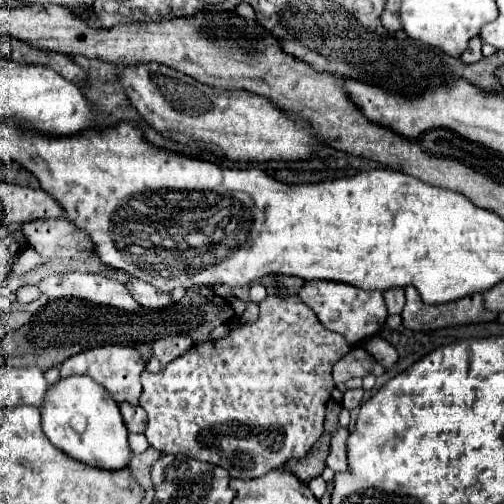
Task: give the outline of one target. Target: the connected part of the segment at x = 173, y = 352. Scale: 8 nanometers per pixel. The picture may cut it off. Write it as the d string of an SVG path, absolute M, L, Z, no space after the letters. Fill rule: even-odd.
M170 335L164 339L158 339L150 345L150 371L156 373L158 369L162 369L164 365L168 365L168 361L180 357L180 353L184 353L188 347L192 345L192 339L188 335Z

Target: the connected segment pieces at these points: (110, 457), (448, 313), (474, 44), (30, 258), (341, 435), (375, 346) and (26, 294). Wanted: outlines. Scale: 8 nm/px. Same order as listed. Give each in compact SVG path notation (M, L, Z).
M66 377L48 387L42 405L42 429L56 449L84 465L106 471L120 471L130 465L132 449L118 403L90 377Z
M406 287L406 307L402 311L402 323L412 331L436 331L452 325L472 325L496 321L498 313L484 307L480 293L464 297L444 305L426 305L414 287Z
M474 37L474 39L470 41L468 49L462 53L460 59L466 61L466 63L476 63L476 61L482 59L482 53L480 53L480 37Z
M24 249L22 255L14 261L14 265L12 265L12 273L14 273L14 275L24 275L24 273L32 271L34 267L44 265L46 261L48 261L48 259L40 257L34 249Z
M338 429L332 433L330 451L326 457L326 467L330 467L332 471L346 471L346 439L348 429Z
M372 337L364 343L364 349L370 351L378 363L382 363L384 367L392 367L398 361L398 351L384 339L380 337Z
M24 285L16 291L16 295L18 295L18 303L30 303L30 301L36 301L41 292L36 285Z

